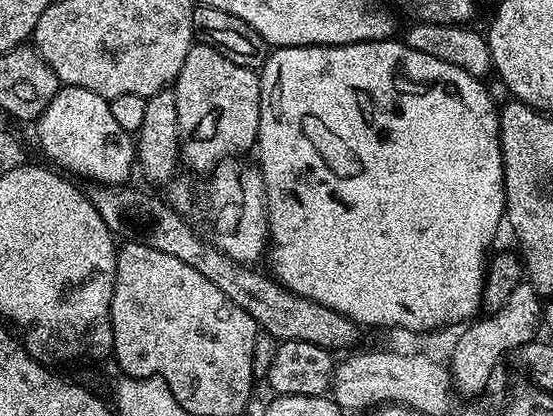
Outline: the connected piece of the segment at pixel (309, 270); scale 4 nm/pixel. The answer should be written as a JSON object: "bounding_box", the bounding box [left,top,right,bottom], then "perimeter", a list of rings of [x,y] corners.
{"bounding_box":[257,38,507,331],"perimeter":[[[389,38],[340,47],[276,47],[263,62],[259,75],[261,117],[257,170],[263,176],[263,193],[267,201],[269,271],[280,287],[309,301],[317,301],[364,328],[435,331],[454,323],[466,324],[474,320],[483,307],[483,277],[487,273],[491,242],[499,231],[499,223],[501,227],[504,222],[507,205],[503,192],[497,103],[491,100],[484,84],[465,73],[465,69],[457,69],[457,65],[449,65],[449,61],[437,61],[437,57],[428,57],[426,53],[417,53],[417,49],[409,49],[406,42],[395,42],[394,38]]]}

